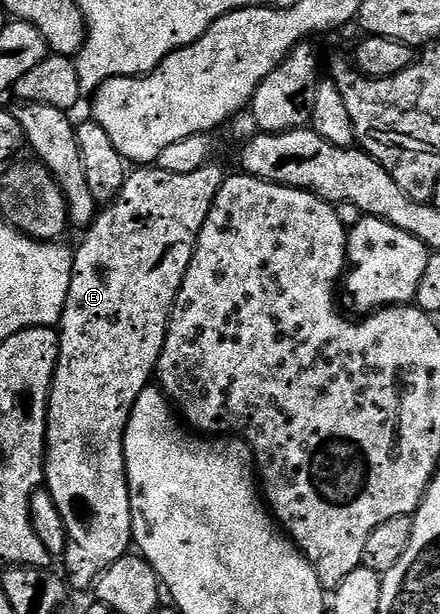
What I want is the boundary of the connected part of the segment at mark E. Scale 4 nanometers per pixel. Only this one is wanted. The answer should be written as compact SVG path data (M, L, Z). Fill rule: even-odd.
M210 161L204 167L195 169L195 173L167 173L156 165L145 165L140 169L130 170L126 174L125 184L117 198L93 220L93 223L84 232L85 240L73 251L71 285L59 324L61 352L57 368L53 374L53 387L49 391L49 427L45 430L45 483L48 490L55 493L57 508L63 517L63 525L67 529L69 543L65 546L63 556L66 571L64 574L72 586L74 583L77 587L92 588L110 563L119 561L124 555L130 554L133 543L134 513L129 500L129 479L125 475L125 430L127 429L127 421L131 417L131 409L135 405L135 401L139 401L139 393L143 393L143 389L150 386L151 380L154 378L157 363L163 353L165 338L169 332L169 320L173 317L173 306L177 300L179 289L183 285L183 277L191 265L191 257L197 248L197 238L203 229L203 221L207 221L207 213L211 209L219 189L225 184L227 171L221 167L216 167L215 164L216 162Z

